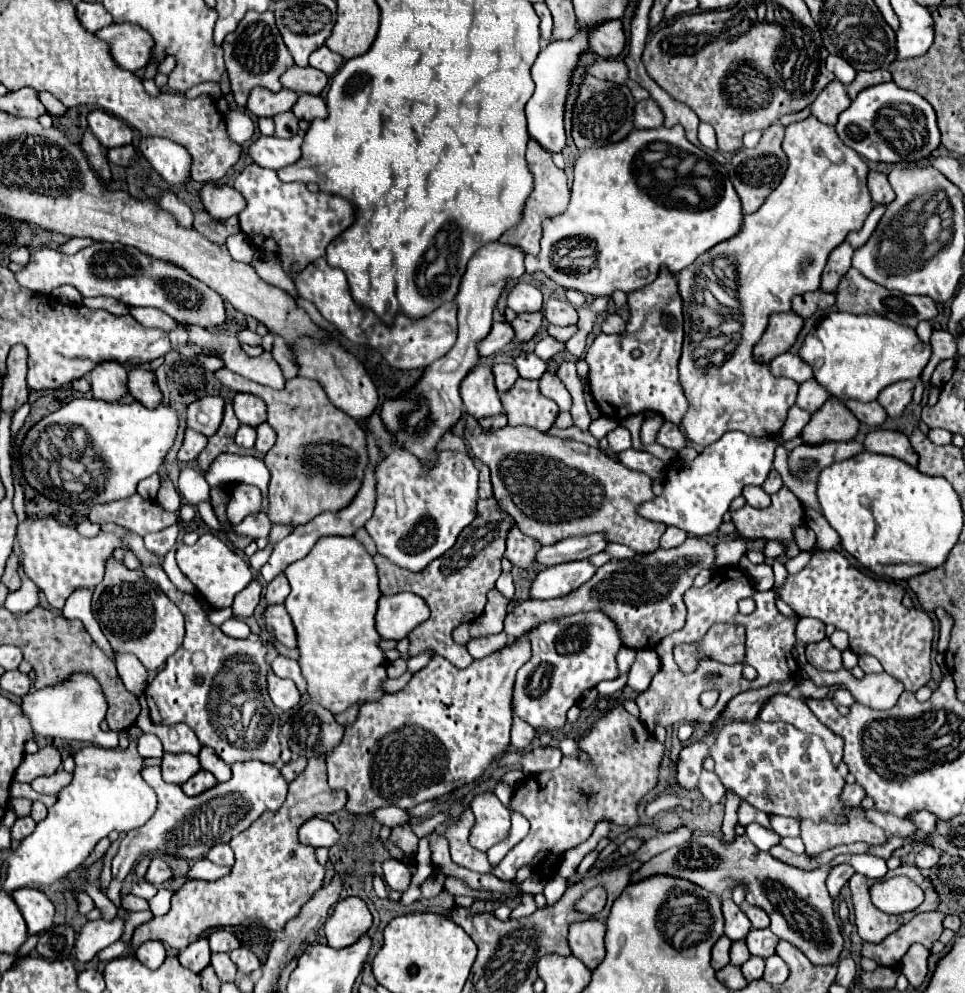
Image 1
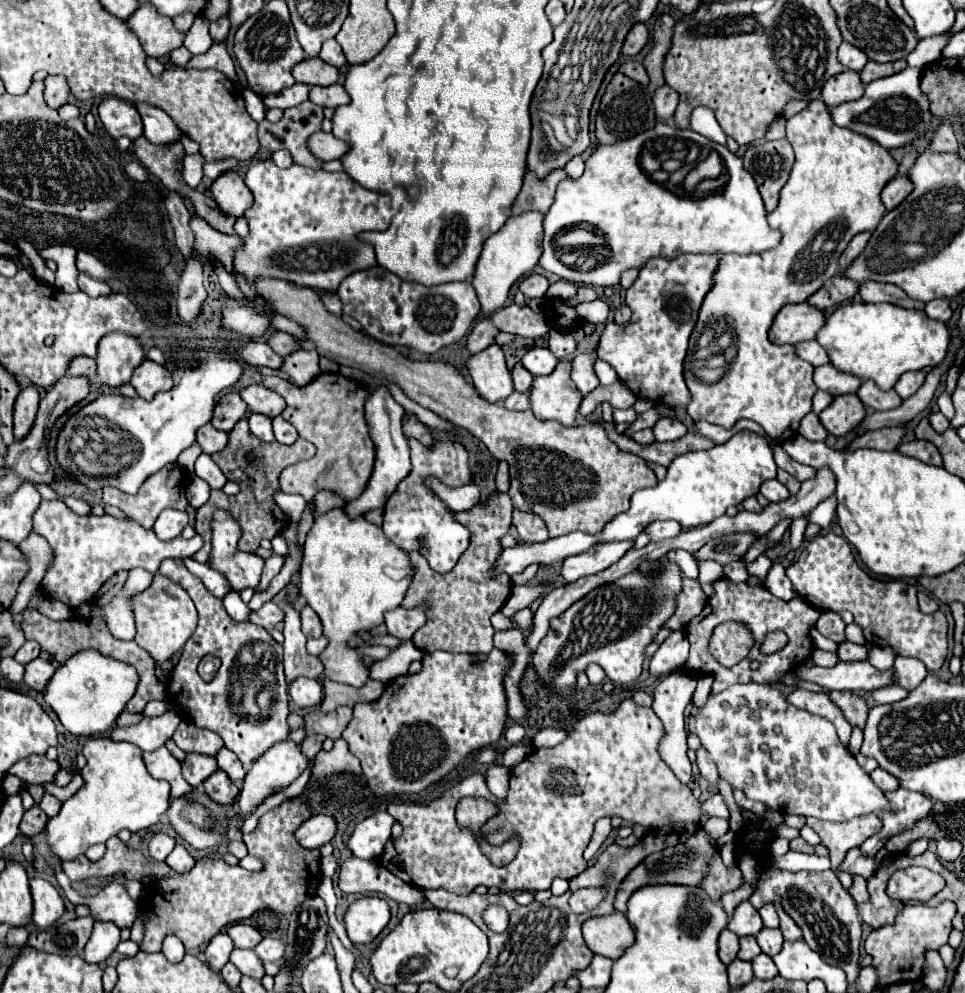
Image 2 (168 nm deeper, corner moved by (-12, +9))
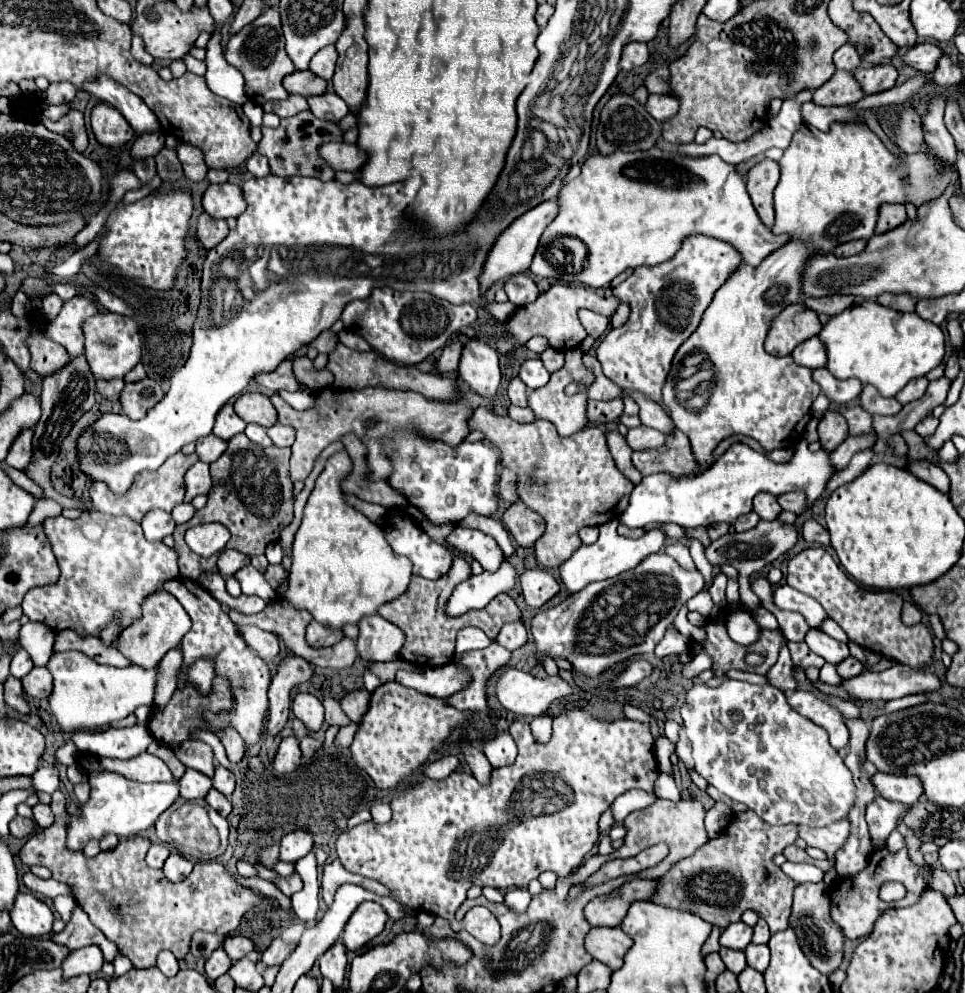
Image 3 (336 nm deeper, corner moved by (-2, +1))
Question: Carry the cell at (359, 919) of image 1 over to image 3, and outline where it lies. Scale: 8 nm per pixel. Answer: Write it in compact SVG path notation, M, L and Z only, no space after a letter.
M373 901L363 903L347 921L343 931L343 941L349 951L357 951L367 945L373 937L377 937L387 923L387 913Z

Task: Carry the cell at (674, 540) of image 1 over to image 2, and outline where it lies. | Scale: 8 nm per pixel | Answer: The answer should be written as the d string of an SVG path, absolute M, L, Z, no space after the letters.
M655 521L655 523L651 523L651 525L635 539L633 549L645 547L645 545L651 543L651 541L661 541L661 539L677 537L681 531L683 531L683 529L681 529L675 521Z

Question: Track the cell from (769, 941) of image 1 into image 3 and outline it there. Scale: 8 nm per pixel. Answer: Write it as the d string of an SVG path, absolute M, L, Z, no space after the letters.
M751 943L745 949L745 957L747 957L747 965L749 967L753 967L759 973L763 973L767 969L767 965L769 965L769 947L767 945Z

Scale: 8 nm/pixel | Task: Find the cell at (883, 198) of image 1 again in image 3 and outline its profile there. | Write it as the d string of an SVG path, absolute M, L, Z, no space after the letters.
M883 205L875 233L877 235L879 233L887 233L887 231L903 225L905 221L907 221L907 213L905 213L903 205Z

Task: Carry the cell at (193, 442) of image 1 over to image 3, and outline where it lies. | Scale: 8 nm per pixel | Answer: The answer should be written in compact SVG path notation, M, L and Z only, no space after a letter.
M207 435L203 439L197 441L197 453L199 453L199 459L203 463L213 463L217 461L227 449L227 441L215 437L215 435Z

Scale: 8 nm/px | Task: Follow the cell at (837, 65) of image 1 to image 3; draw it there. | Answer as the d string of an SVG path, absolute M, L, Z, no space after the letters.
M851 43L839 47L839 49L835 51L835 57L833 57L833 59L835 59L837 69L843 69L843 71L855 71L855 69L859 67L859 63L861 63L859 53L857 53L855 45L851 45Z

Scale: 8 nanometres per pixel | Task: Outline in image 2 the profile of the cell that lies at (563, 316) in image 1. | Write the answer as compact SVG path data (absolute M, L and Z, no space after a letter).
M601 297L595 299L595 301L577 303L577 305L575 305L575 311L577 311L577 315L579 315L581 319L587 319L587 321L593 323L593 325L603 323L603 321L607 319L607 315L609 315L609 307L607 307L607 303L605 303Z

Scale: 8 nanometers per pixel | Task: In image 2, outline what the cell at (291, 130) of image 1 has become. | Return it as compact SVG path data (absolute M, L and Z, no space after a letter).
M305 101L297 107L285 109L279 123L271 123L267 119L261 121L259 143L269 151L287 149L291 151L295 163L319 169L321 161L317 161L309 153L309 149L305 149L305 137L309 137L309 133L319 131L321 121L323 121L323 109L319 105L313 105L311 101Z

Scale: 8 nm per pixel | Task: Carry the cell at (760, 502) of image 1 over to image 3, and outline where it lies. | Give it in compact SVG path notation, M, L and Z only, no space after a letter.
M759 493L759 495L755 497L755 501L753 501L753 511L755 511L761 519L765 519L765 521L773 521L773 519L779 517L779 513L781 513L783 509L781 509L781 505L777 503L777 499L775 499L773 495L769 495L769 493Z

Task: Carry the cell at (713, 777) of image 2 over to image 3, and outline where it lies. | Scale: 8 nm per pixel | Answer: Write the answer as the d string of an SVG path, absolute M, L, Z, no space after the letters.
M683 725L679 729L679 741L675 743L675 753L677 757L681 757L681 761L687 765L687 769L693 769L693 761L691 761L691 745L689 745L689 739L683 731Z

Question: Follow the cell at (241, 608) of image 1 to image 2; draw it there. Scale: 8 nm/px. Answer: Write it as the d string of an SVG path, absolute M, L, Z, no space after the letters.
M273 555L273 557L265 559L265 567L263 567L263 575L261 575L261 581L259 581L257 589L265 591L265 589L269 587L269 583L271 583L271 579L273 579L273 577L275 577L275 575L279 573L281 565L283 565L283 557L281 557L281 555Z

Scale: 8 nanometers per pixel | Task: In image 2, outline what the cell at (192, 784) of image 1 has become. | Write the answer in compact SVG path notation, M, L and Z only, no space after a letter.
M217 769L215 773L211 773L211 775L203 781L203 789L205 789L205 793L207 793L213 801L217 801L217 803L221 803L221 805L233 803L235 797L237 797L237 793L239 793L237 785L235 785L235 783L229 779L229 775L227 775L225 771L221 771L221 769Z

